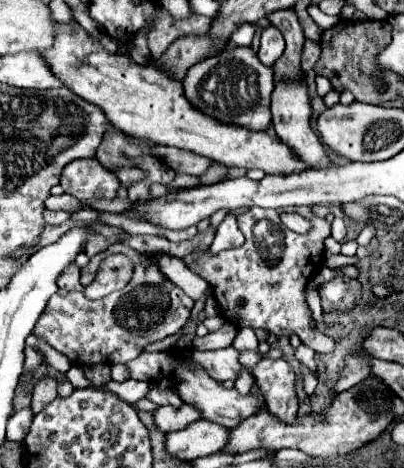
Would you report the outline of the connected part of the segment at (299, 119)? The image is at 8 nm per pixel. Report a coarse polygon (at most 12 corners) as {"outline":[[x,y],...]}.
{"outline":[[303,81],[271,97],[277,137],[311,169],[331,165]]}

